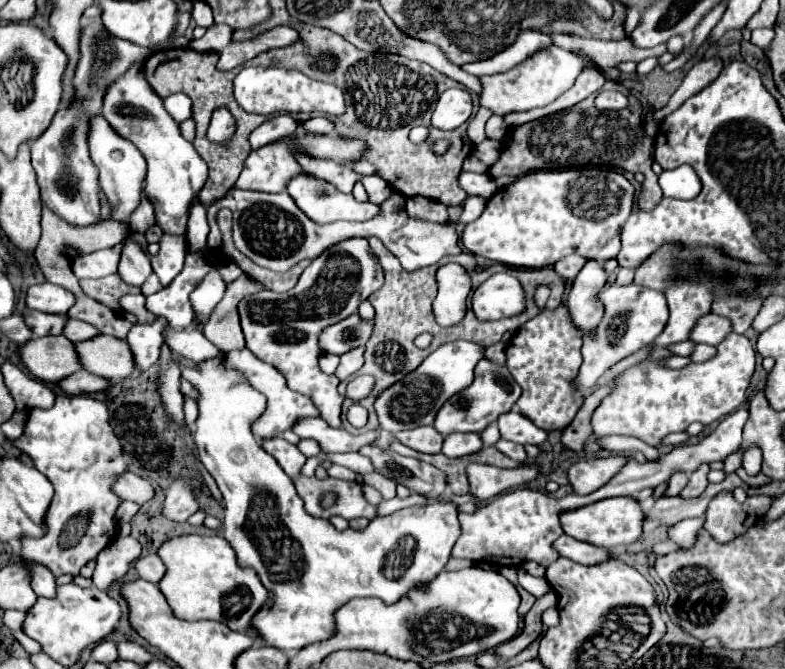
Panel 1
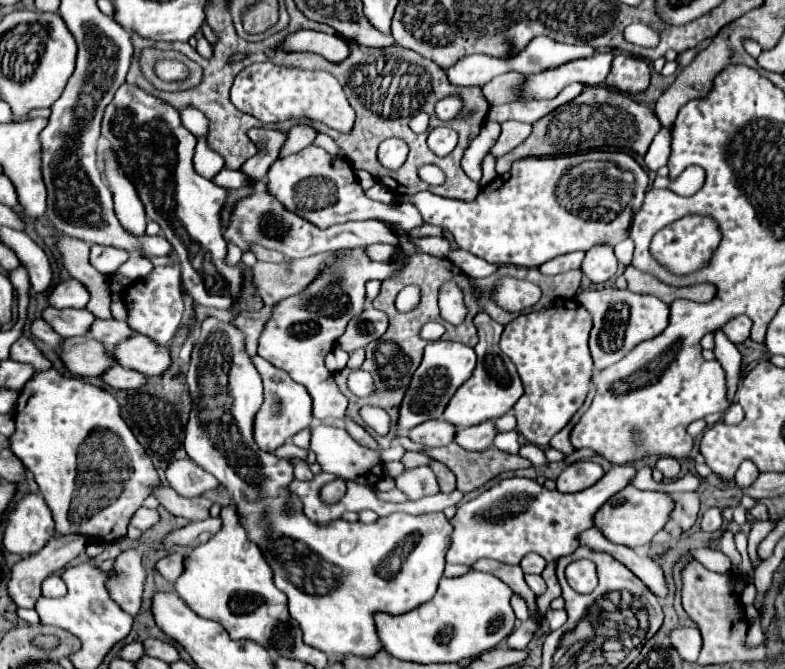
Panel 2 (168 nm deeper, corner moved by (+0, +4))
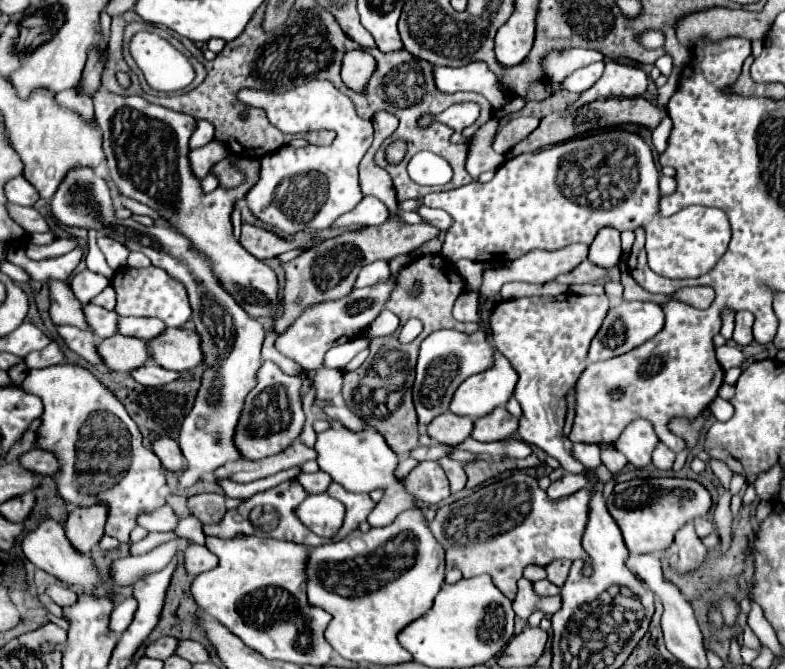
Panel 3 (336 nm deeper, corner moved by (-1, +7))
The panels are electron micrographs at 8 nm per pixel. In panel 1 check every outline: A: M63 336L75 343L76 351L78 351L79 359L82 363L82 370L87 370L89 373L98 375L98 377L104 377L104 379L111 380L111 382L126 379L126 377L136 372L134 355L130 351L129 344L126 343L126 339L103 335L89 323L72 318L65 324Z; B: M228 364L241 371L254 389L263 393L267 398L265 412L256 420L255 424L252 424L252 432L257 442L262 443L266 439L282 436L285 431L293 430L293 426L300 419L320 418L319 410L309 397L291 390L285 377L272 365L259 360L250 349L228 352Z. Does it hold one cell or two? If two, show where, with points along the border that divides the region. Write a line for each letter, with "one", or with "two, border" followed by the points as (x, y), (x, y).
A: two, border (102, 334), (88, 339), (75, 343)
B: one

